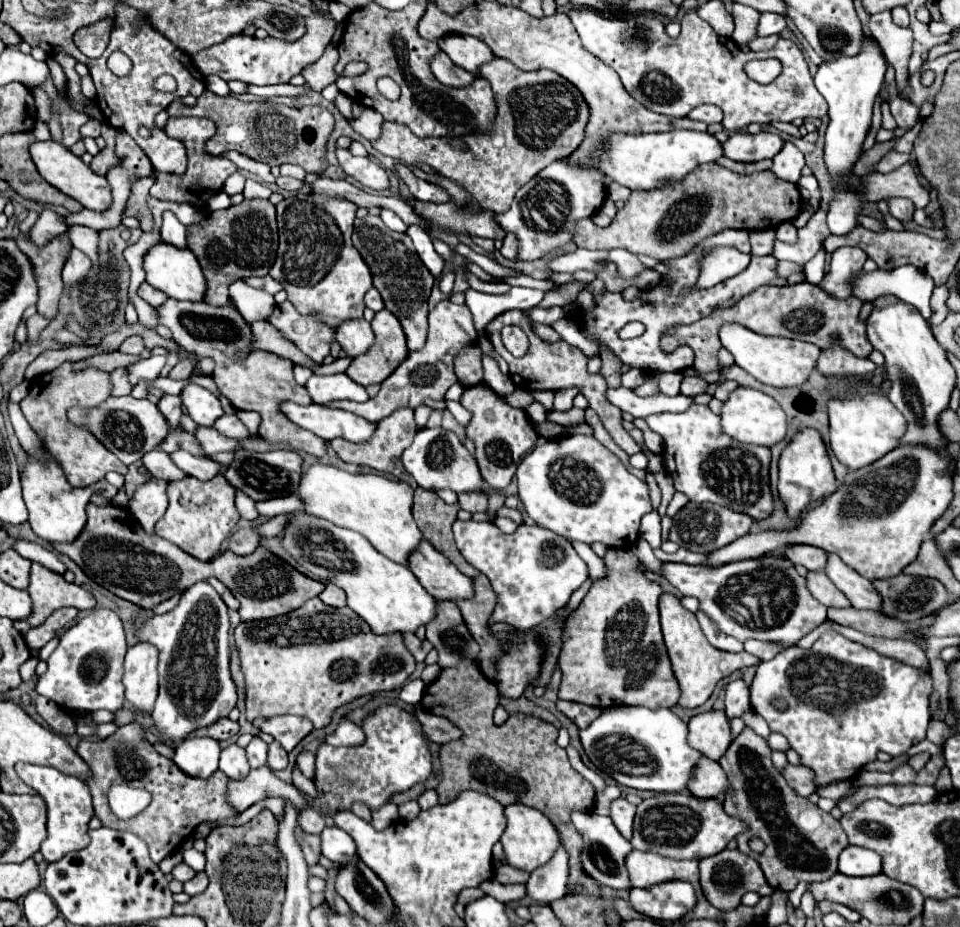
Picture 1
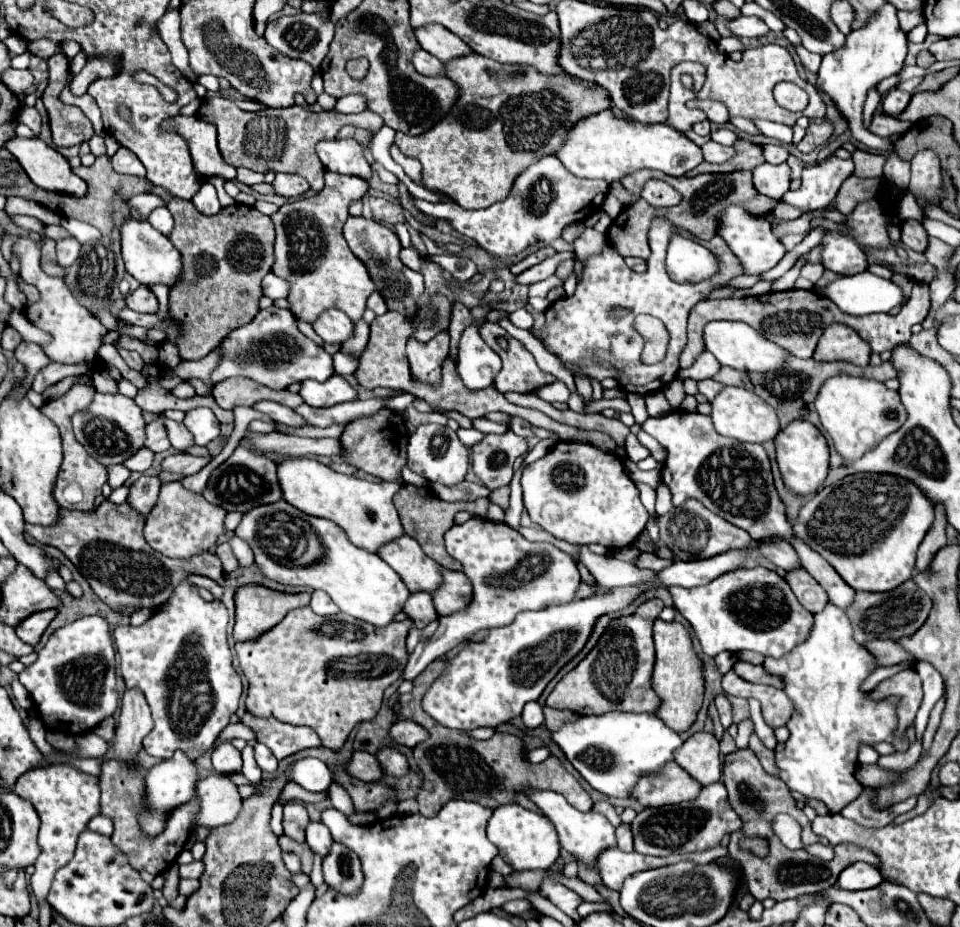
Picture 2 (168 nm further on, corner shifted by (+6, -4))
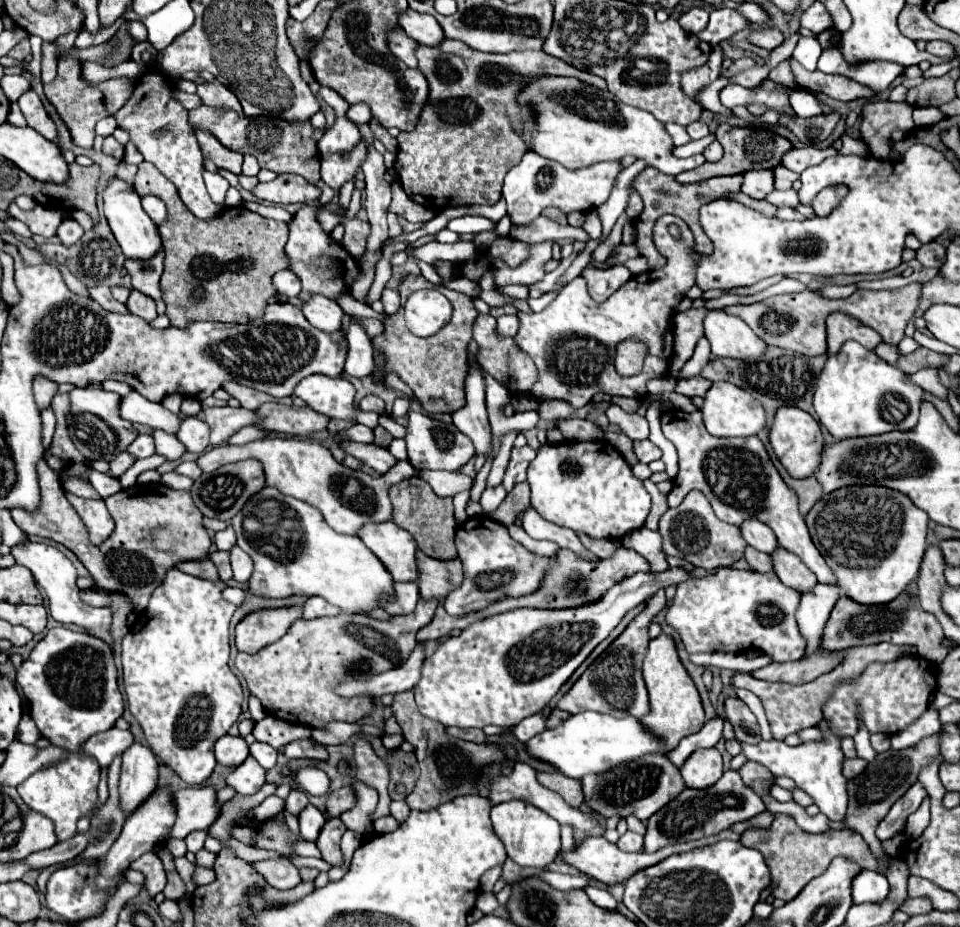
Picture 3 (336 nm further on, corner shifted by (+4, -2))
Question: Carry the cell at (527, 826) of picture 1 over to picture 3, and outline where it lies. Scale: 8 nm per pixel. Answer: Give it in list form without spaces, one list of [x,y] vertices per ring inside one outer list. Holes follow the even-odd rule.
[[[506,801],[506,803],[498,803],[492,807],[492,827],[494,827],[494,833],[496,837],[504,843],[506,847],[506,853],[508,857],[522,865],[522,867],[538,867],[538,869],[544,869],[548,867],[556,855],[560,853],[560,825],[556,819],[552,819],[548,813],[544,813],[542,809],[530,805],[530,803],[524,803],[524,801]]]

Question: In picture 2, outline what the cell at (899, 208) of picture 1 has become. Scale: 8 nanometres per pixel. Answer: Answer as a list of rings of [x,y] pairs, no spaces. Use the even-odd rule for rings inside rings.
[[[904,221],[902,223],[902,243],[918,253],[924,253],[928,247],[928,233],[918,221]]]

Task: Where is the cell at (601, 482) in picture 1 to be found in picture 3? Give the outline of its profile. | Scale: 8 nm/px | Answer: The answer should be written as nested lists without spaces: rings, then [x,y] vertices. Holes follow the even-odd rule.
[[[566,441],[560,445],[544,445],[538,449],[536,459],[528,467],[528,483],[532,489],[532,507],[546,519],[560,527],[574,529],[576,533],[594,539],[618,541],[634,529],[644,527],[650,511],[650,495],[640,479],[630,471],[630,465],[608,441]]]

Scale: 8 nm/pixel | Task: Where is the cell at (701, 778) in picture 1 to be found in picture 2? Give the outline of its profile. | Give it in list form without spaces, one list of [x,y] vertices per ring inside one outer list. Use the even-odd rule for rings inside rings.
[[[672,761],[668,767],[664,767],[664,771],[660,771],[660,775],[648,775],[648,779],[640,779],[640,783],[632,789],[632,799],[636,799],[642,807],[674,805],[696,799],[700,789],[700,783]]]

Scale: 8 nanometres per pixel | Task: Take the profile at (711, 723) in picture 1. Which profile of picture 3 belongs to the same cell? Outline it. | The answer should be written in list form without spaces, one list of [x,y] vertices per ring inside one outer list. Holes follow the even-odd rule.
[[[716,747],[696,749],[684,761],[680,773],[690,789],[706,789],[722,777],[722,755]]]

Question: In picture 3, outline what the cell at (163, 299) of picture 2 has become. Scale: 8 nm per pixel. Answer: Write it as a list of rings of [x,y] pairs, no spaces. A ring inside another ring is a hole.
[[[158,253],[158,257],[152,257],[150,261],[128,261],[126,259],[124,267],[128,269],[128,275],[132,277],[134,289],[138,289],[140,293],[152,299],[162,299],[162,289],[160,289],[162,261],[164,261],[164,253]]]

